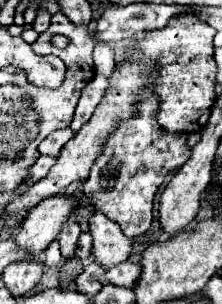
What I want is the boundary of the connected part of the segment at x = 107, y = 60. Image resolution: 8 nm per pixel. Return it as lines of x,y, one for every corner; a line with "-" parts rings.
98,43
94,49
94,69
96,73
102,73
106,77
112,75
116,63
114,63
114,51
106,43

